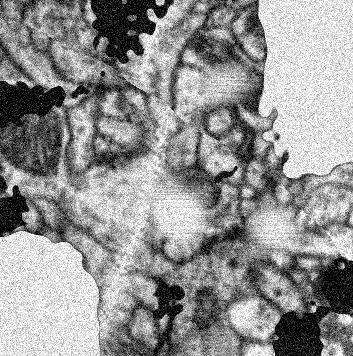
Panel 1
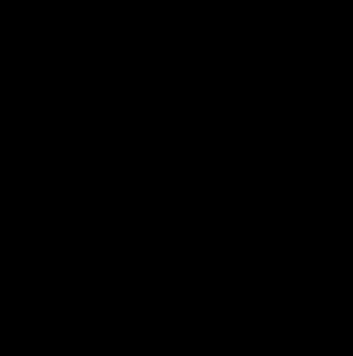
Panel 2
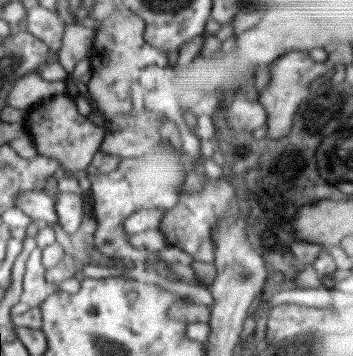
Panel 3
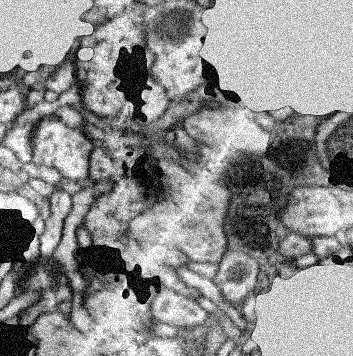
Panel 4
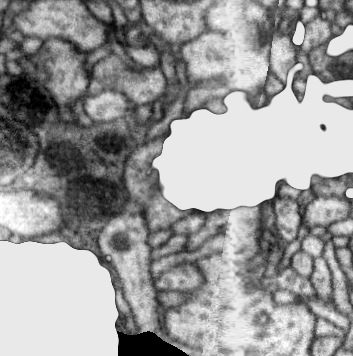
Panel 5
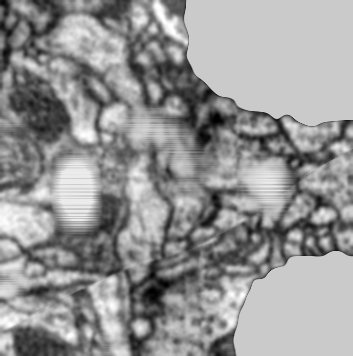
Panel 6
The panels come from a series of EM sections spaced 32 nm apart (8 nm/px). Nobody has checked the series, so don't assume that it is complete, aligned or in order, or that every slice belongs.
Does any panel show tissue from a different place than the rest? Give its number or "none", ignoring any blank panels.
1

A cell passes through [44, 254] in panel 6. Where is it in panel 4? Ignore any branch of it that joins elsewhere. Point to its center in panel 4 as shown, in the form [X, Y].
[294, 246]

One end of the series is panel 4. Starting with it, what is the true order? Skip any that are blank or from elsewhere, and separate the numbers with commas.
4, 5, 3, 6

